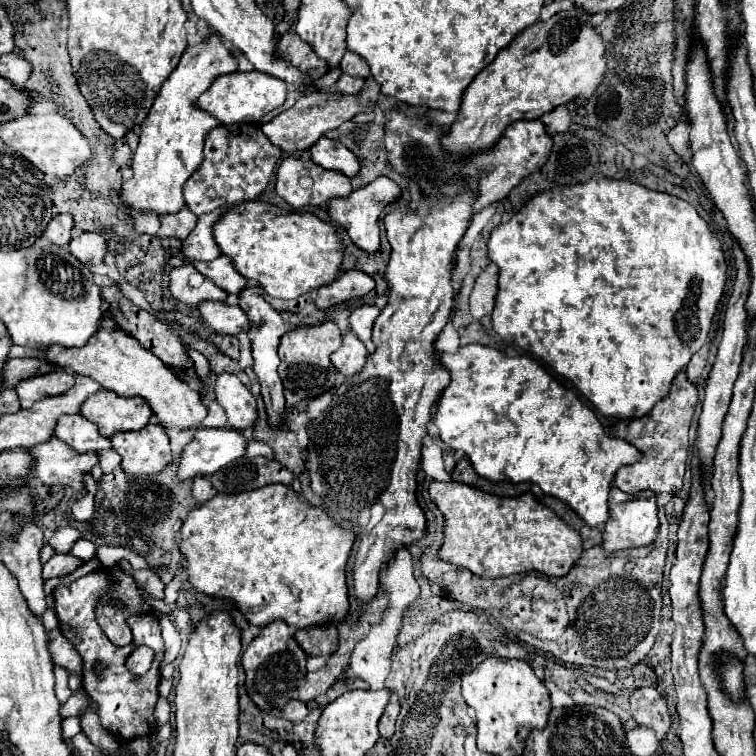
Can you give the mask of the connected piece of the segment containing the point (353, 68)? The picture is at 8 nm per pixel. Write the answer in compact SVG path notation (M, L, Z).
M347 51L345 57L341 59L341 69L343 69L343 73L353 75L353 77L369 77L367 61L363 61L363 57L359 57L357 53L351 53L351 51Z

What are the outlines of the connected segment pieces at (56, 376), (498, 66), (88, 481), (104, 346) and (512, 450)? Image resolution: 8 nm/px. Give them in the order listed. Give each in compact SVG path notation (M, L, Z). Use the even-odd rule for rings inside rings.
M51 371L47 375L39 377L29 377L23 379L15 385L15 391L21 401L21 409L31 409L33 403L45 399L45 397L55 397L59 393L67 393L75 385L75 377L65 373L65 371Z
M573 5L567 11L559 11L549 21L539 21L525 31L521 31L515 41L503 49L491 65L487 65L469 85L469 89L463 95L459 119L451 125L447 135L443 137L443 147L449 153L457 155L469 155L475 151L485 151L495 145L495 141L503 135L505 127L519 119L539 119L543 113L553 111L555 107L567 105L575 101L577 97L589 99L595 89L603 81L603 73L607 67L605 61L605 43L601 35L591 25L591 15L583 7Z
M92 475L85 476L85 486L87 487L87 495L76 502L72 507L72 514L76 520L88 521L94 513L94 497L96 493L96 483Z
M99 329L99 333L95 333L95 337L91 337L91 341L83 349L55 347L49 349L45 359L61 369L71 369L73 373L87 375L101 383L105 389L119 393L121 397L143 397L149 403L151 411L161 419L163 427L197 429L207 417L207 407L203 405L201 395L193 391L185 381L181 381L181 377L173 373L159 357L143 349L131 335L121 329Z
M465 345L453 355L439 355L439 363L449 371L451 381L437 399L433 423L445 445L469 457L477 475L489 481L537 483L543 493L565 501L589 527L603 527L609 521L607 495L611 481L621 467L641 459L639 449L623 439L607 437L599 419L579 395L563 387L531 357L507 357L493 347Z

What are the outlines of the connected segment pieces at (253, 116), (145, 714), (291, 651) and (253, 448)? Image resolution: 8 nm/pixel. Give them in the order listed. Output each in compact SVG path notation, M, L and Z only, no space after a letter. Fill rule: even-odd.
M251 71L251 73L231 73L217 77L213 85L199 97L199 107L207 113L211 113L215 119L219 119L225 125L237 125L237 123L257 123L265 113L281 107L287 99L287 85L281 79L275 79L271 75Z
M93 571L91 575L85 575L81 579L73 581L71 585L55 587L53 597L55 597L55 613L57 613L57 619L59 619L59 629L67 637L67 641L71 645L75 645L75 649L79 651L79 655L83 659L83 673L81 673L83 675L83 689L99 705L99 717L101 717L103 727L113 737L117 737L117 741L131 741L131 739L137 739L137 737L153 737L157 733L153 709L155 709L155 703L159 699L159 695L157 695L157 685L159 685L159 679L161 679L159 663L163 661L163 649L165 649L163 639L161 639L159 619L155 617L155 613L129 617L127 624L133 632L131 645L127 645L127 647L113 645L95 619L95 607L97 607L99 599L111 587L113 585L109 583L109 577L107 577L105 571ZM139 645L147 645L155 651L153 667L141 677L131 675L129 669L125 667L125 659ZM97 661L101 661L105 665L103 677L97 677L93 673L93 667L95 667Z
M273 621L265 625L241 657L241 665L247 675L245 687L251 701L263 713L269 713L273 709L287 705L291 699L295 699L299 685L305 681L305 673L307 673L305 661L307 661L307 655L303 653L303 649L299 649L293 637L293 629L289 629L289 625L285 625L283 621Z
M249 441L249 445L247 445L247 455L249 457L253 457L253 455L263 455L263 457L267 457L267 459L275 459L275 451L271 449L271 447L267 447L265 443L261 443L261 441Z

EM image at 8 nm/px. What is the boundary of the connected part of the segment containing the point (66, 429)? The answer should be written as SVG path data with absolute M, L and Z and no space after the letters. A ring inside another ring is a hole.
M79 413L59 417L53 435L61 441L67 441L67 445L73 447L77 453L103 451L103 449L111 447L109 439L101 437L99 431L95 429L95 425L91 425L91 421L87 421Z

